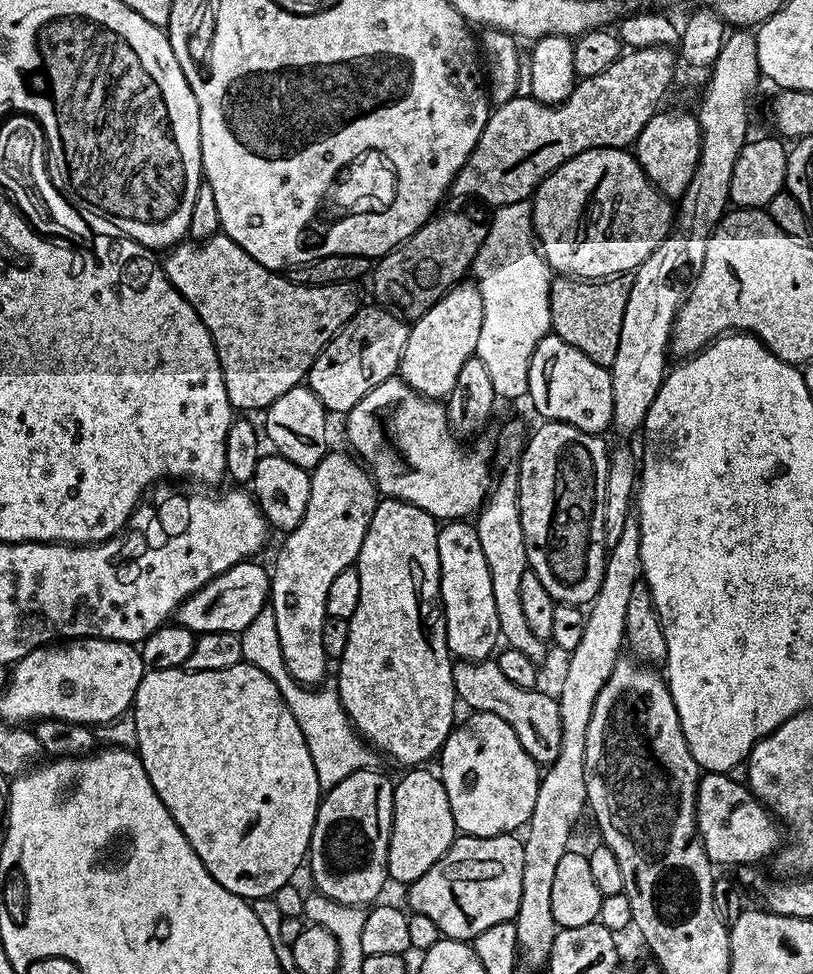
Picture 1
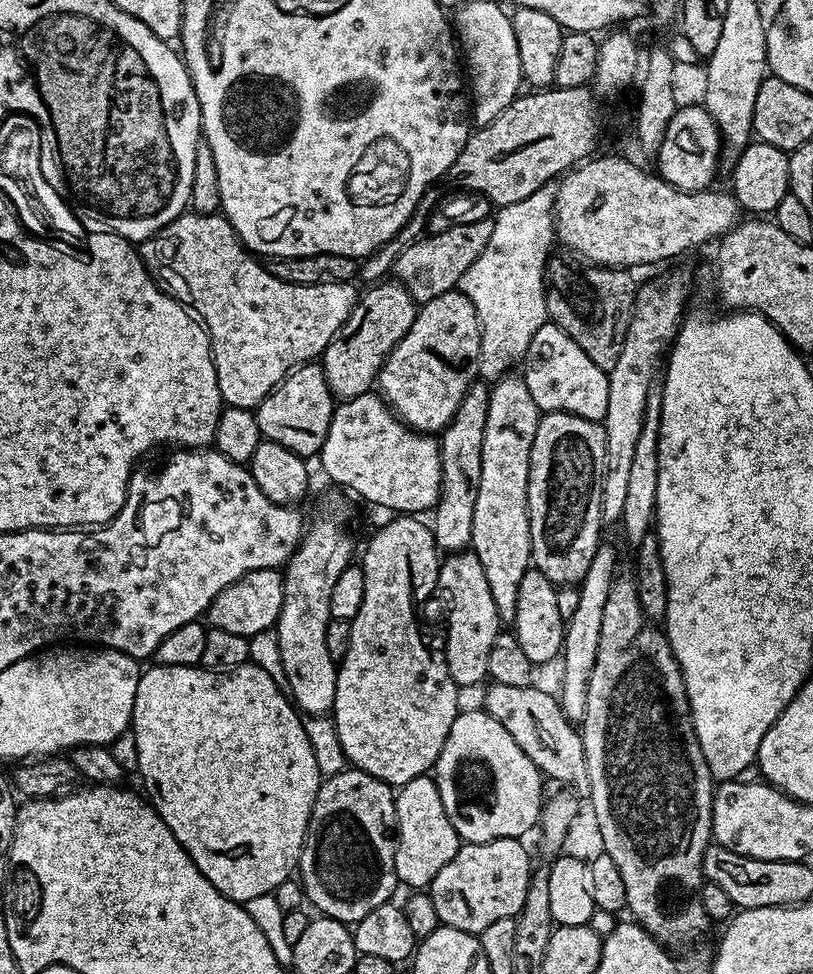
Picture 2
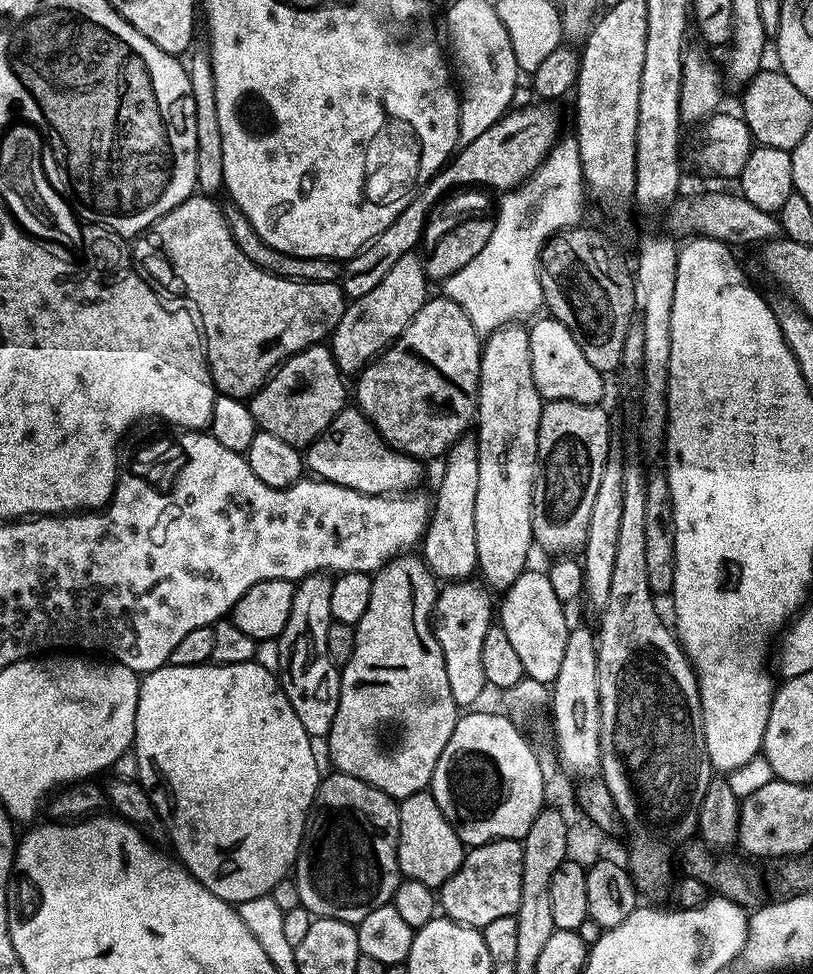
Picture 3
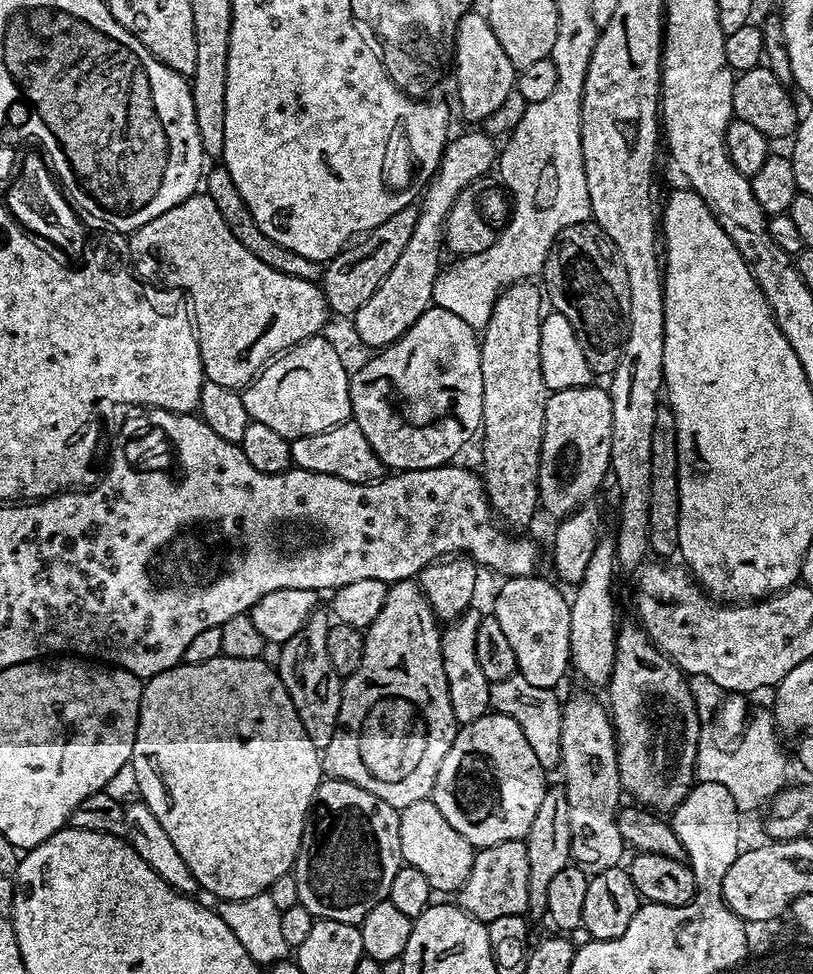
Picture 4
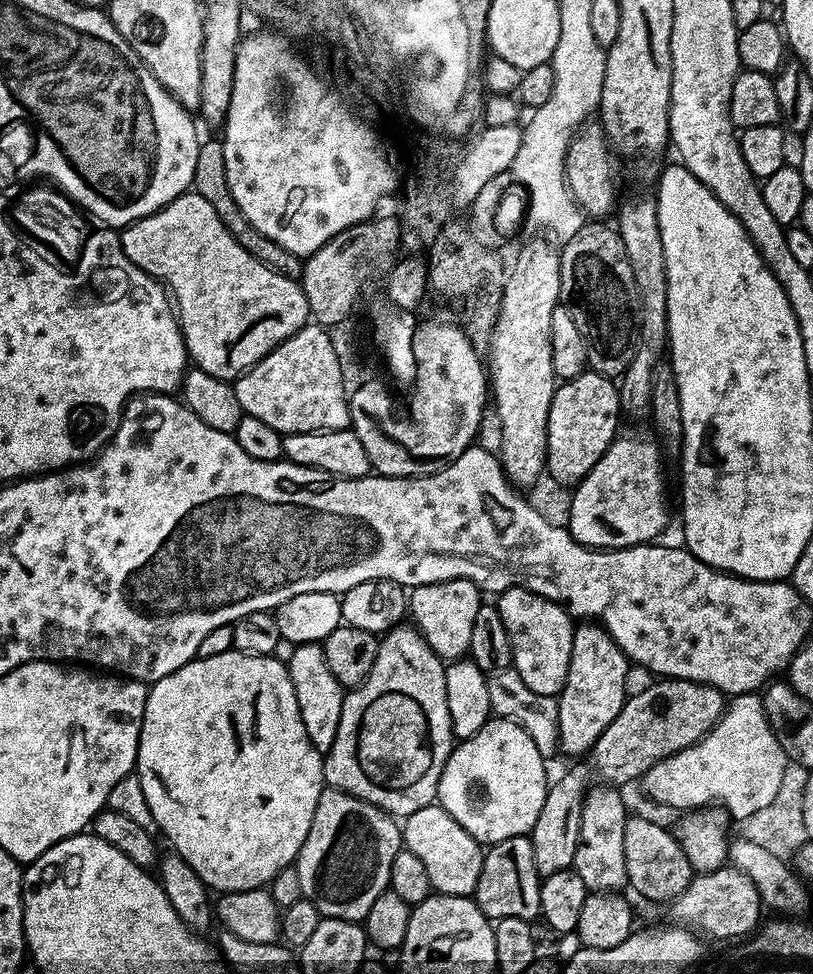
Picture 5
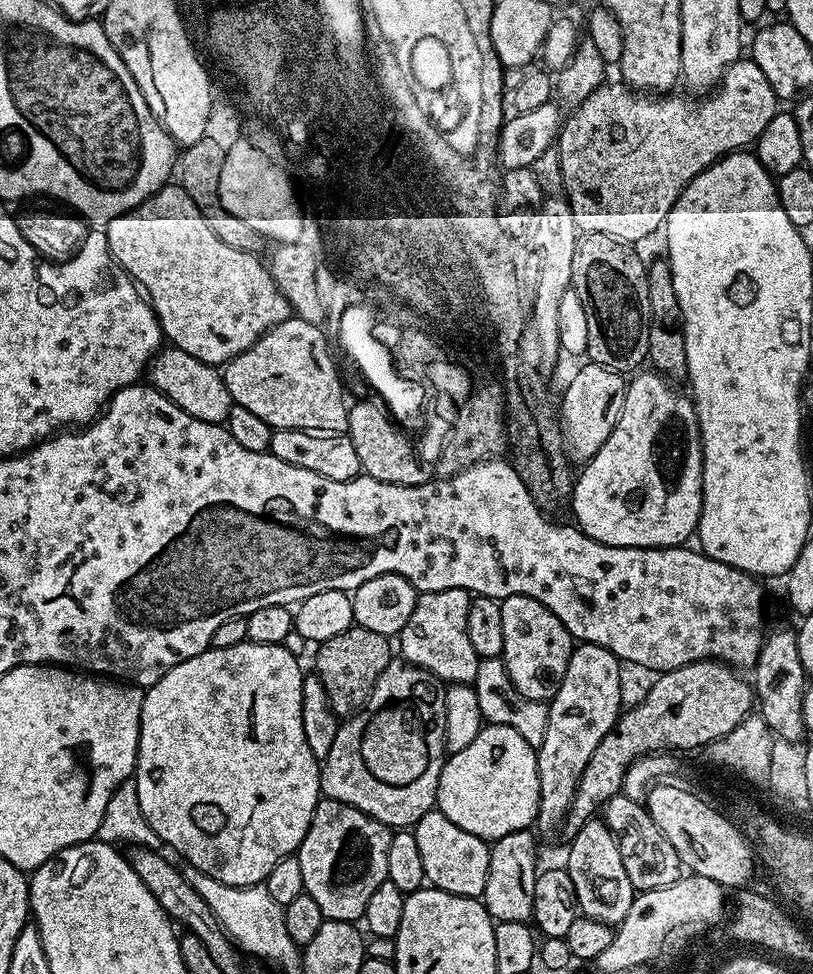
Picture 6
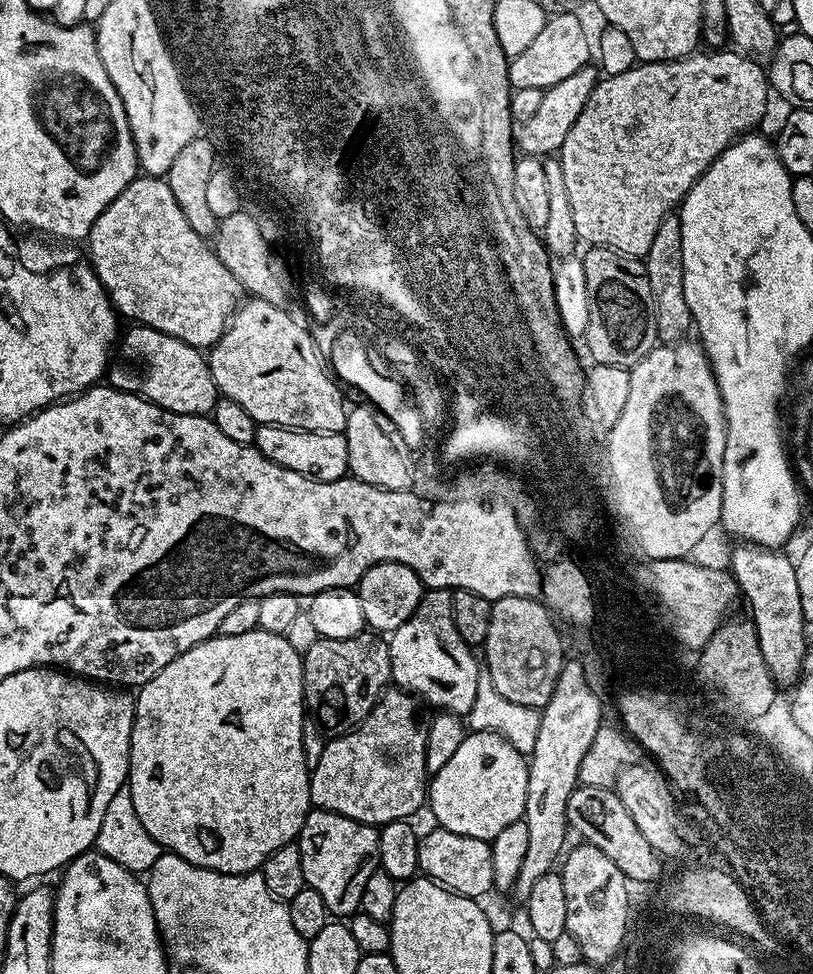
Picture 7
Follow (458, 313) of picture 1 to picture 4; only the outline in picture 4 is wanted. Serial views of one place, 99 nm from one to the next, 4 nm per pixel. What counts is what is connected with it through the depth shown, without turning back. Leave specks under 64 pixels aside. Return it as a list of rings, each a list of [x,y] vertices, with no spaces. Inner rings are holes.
[[[438,307],[427,308],[418,318],[418,322],[414,322],[414,326],[410,326],[410,330],[406,330],[400,339],[395,340],[393,344],[389,344],[387,348],[379,349],[357,372],[351,373],[348,381],[348,389],[350,390],[350,406],[352,407],[351,419],[358,426],[358,430],[362,430],[362,434],[366,434],[366,442],[370,442],[370,446],[374,450],[374,454],[378,454],[380,463],[388,470],[399,470],[409,472],[410,470],[426,470],[427,468],[443,468],[451,465],[452,460],[472,439],[477,439],[478,433],[482,428],[482,390],[484,383],[482,382],[482,358],[480,357],[481,337],[478,335],[477,329],[466,326],[466,322],[462,322],[462,318],[458,318],[458,314],[450,314],[450,310],[442,310]]]

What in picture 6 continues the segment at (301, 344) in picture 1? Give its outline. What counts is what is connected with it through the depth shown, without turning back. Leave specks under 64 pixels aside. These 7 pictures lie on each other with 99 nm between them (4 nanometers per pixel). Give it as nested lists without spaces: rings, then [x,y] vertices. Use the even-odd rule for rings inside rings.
[[[179,183],[165,184],[138,207],[107,221],[103,231],[110,254],[146,293],[167,343],[173,348],[186,350],[186,354],[194,354],[194,358],[202,362],[213,366],[227,364],[254,346],[265,332],[293,315],[292,306],[282,290],[278,290],[271,271],[260,265],[259,255],[226,246],[226,242],[214,234],[194,198],[190,198]]]

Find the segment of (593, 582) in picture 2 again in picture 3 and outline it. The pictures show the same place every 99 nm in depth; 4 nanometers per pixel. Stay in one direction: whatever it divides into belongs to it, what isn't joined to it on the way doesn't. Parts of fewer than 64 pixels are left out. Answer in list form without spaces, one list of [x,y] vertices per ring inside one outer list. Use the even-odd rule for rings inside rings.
[[[573,627],[566,638],[566,654],[562,654],[562,666],[558,678],[550,685],[550,711],[552,732],[556,735],[554,750],[562,768],[578,778],[600,776],[600,699],[598,698],[598,662],[596,661],[597,637],[588,628]]]

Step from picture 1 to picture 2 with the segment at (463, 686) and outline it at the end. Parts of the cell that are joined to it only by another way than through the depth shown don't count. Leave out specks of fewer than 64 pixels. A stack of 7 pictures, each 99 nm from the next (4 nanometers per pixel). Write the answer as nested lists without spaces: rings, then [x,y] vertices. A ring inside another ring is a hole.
[[[489,683],[483,689],[483,711],[490,713],[495,720],[506,726],[506,734],[518,742],[522,754],[534,762],[534,766],[545,777],[557,780],[560,786],[571,790],[577,797],[587,797],[590,790],[590,774],[586,770],[584,738],[577,727],[566,718],[559,699],[539,686],[502,686]]]

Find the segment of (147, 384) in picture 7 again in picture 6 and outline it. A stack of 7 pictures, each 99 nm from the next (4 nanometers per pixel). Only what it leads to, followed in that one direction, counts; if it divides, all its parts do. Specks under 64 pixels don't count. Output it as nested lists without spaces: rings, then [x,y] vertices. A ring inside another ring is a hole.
[[[168,346],[156,353],[146,376],[151,387],[168,396],[170,402],[186,410],[186,414],[211,424],[224,424],[227,421],[233,405],[232,395],[219,367],[194,358],[194,354],[186,354],[186,350]]]

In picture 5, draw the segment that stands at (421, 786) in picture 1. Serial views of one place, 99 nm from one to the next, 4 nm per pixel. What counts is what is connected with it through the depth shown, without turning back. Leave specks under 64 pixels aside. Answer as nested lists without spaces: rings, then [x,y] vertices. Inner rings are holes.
[[[439,803],[427,804],[422,810],[414,810],[414,814],[403,817],[402,844],[426,865],[426,874],[439,895],[471,897],[475,893],[485,849]]]

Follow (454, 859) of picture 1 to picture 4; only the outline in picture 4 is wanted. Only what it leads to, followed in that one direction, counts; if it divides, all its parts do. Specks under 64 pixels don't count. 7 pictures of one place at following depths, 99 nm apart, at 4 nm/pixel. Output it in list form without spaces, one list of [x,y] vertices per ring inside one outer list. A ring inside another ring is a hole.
[[[524,840],[498,842],[476,852],[470,874],[458,893],[458,903],[475,920],[490,921],[506,918],[506,914],[524,916],[529,911],[530,858],[526,858],[527,843]]]

